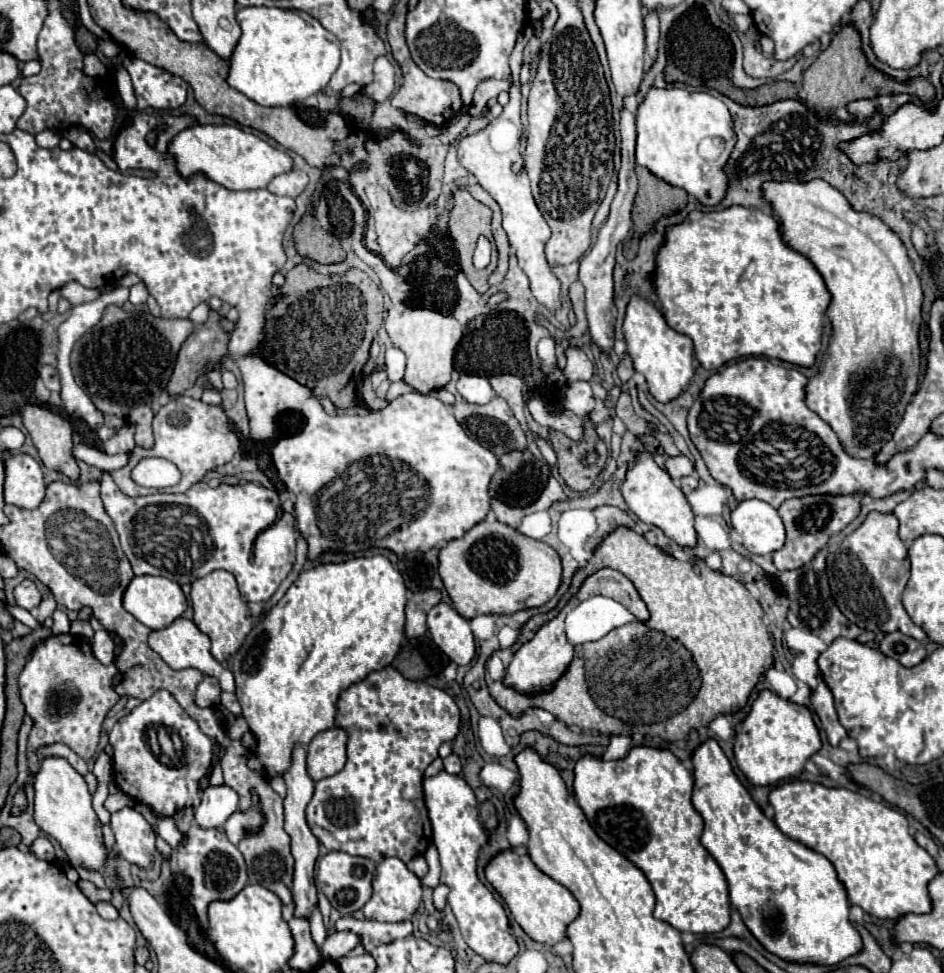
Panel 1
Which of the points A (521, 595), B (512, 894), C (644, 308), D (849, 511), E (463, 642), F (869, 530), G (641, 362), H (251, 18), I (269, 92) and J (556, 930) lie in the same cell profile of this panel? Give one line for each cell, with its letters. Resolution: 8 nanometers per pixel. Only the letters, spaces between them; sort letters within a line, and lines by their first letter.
A
B J
C G
D
E
F
H I

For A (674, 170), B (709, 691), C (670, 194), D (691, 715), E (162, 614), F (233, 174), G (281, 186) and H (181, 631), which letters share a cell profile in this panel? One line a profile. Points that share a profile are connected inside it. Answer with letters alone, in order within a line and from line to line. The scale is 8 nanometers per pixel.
A
B D
C
E
F
G
H

